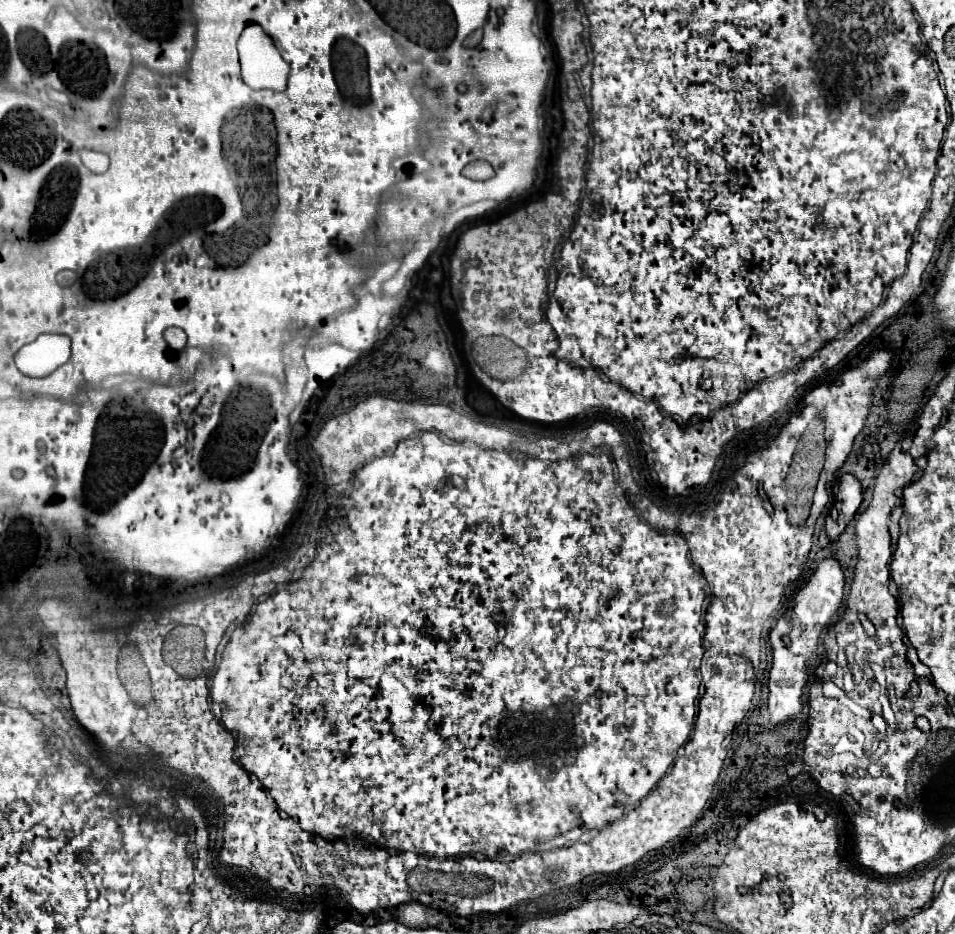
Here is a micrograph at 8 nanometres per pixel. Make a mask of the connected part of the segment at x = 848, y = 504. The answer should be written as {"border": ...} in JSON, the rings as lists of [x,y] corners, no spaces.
{"border":[[[851,474],[841,476],[839,492],[835,496],[835,510],[839,512],[839,516],[833,524],[831,524],[831,518],[829,518],[829,524],[827,524],[827,536],[831,540],[837,540],[843,534],[845,526],[853,520],[857,508],[861,506],[861,500],[863,500],[863,496],[861,496],[859,482]]]}

